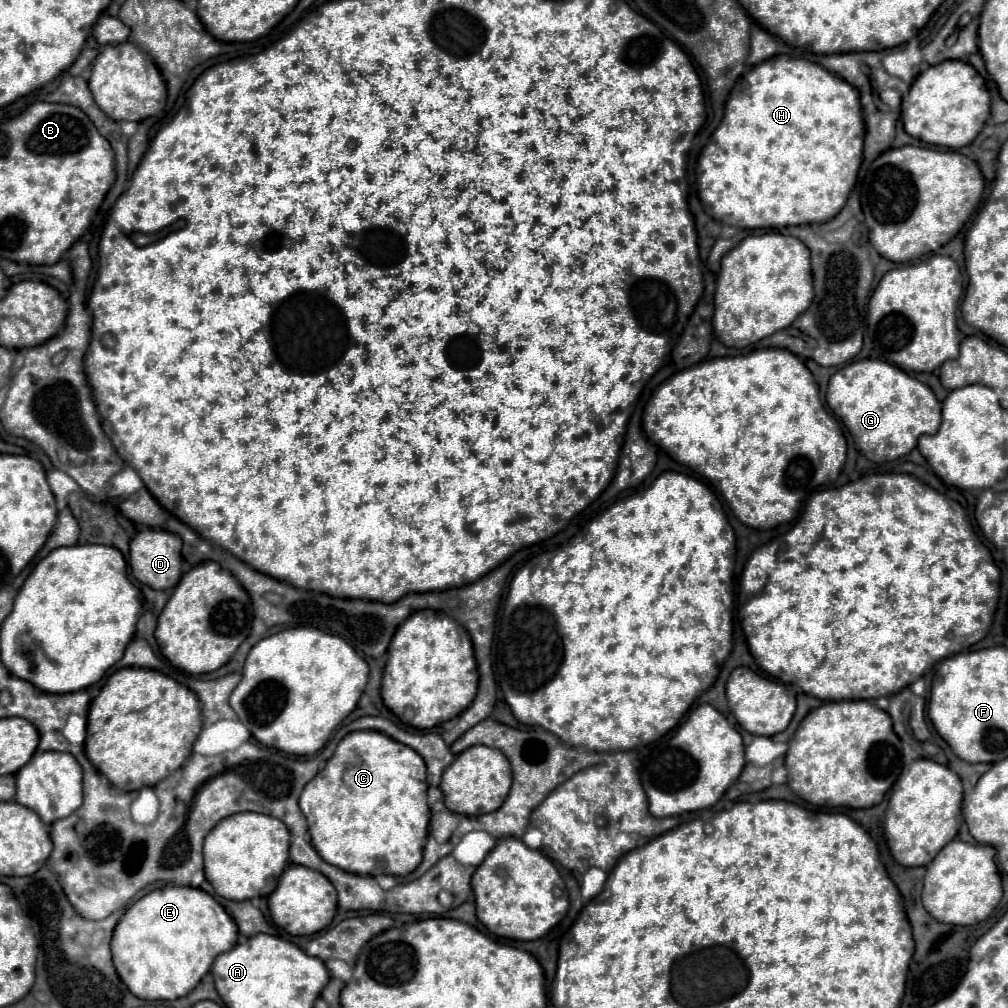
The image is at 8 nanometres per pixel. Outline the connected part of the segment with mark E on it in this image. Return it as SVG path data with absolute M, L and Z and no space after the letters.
M193 887L155 889L133 903L115 927L111 951L121 981L145 1001L173 1001L195 989L217 955L237 945L237 925L205 891Z

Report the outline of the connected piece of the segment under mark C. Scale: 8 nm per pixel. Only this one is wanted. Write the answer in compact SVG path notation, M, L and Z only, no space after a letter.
M353 731L341 739L325 769L309 781L301 793L299 807L307 817L311 843L319 857L345 873L357 875L409 875L421 863L427 825L431 819L427 803L427 769L423 757L411 747L379 731Z

